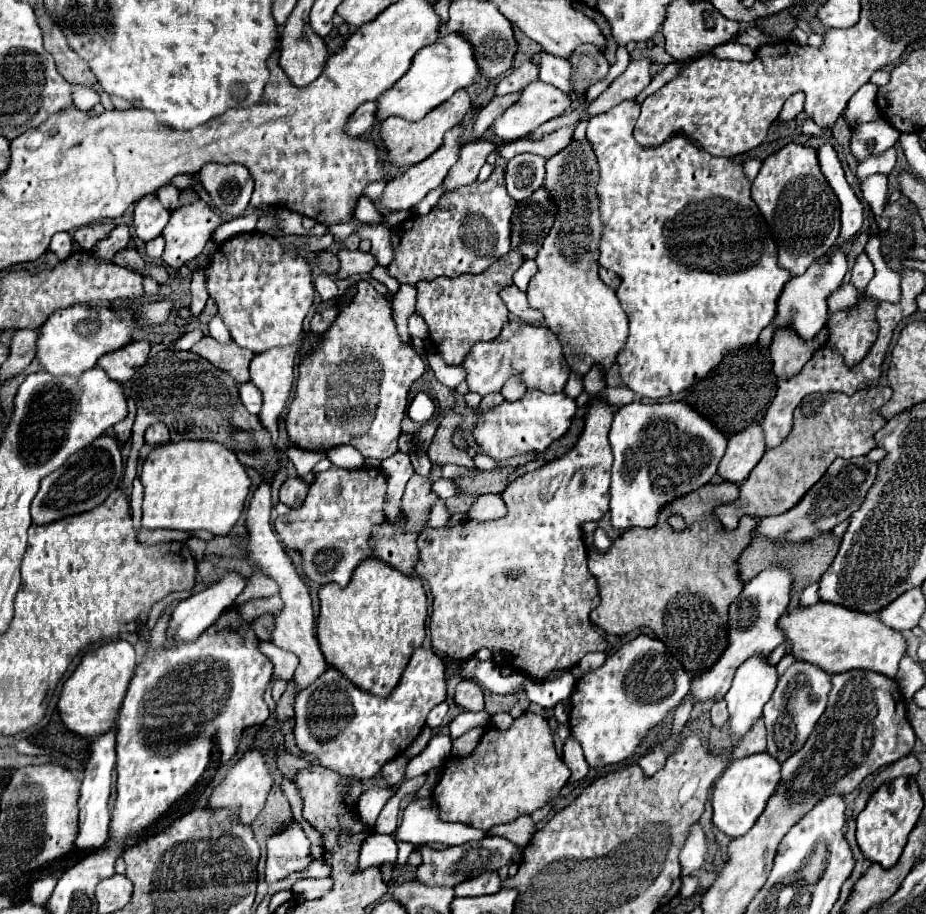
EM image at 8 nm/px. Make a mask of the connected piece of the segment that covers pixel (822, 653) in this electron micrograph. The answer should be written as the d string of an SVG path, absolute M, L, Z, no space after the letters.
M818 601L810 607L790 607L786 615L778 619L778 627L786 635L786 643L790 643L790 651L798 661L812 663L830 675L852 669L870 669L896 677L898 663L906 651L902 635L884 623L878 623L872 613L850 611L848 607L826 601Z

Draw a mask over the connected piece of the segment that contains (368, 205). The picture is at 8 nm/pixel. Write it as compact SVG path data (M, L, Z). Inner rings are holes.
M360 197L356 203L354 216L359 221L366 221L366 223L382 223L384 217L376 211L374 203L368 197ZM358 215L362 215L362 220L358 219Z

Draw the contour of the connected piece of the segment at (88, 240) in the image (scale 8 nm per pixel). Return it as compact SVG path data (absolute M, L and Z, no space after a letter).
M94 223L90 227L80 227L78 231L74 231L74 241L84 249L84 251L92 251L94 245L104 239L110 231L114 229L114 223Z

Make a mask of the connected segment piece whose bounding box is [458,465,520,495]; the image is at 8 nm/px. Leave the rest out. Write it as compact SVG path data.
M504 465L494 471L482 471L476 477L464 477L458 479L460 483L460 495L484 495L484 493L502 493L508 487L508 479L518 471L520 467Z

